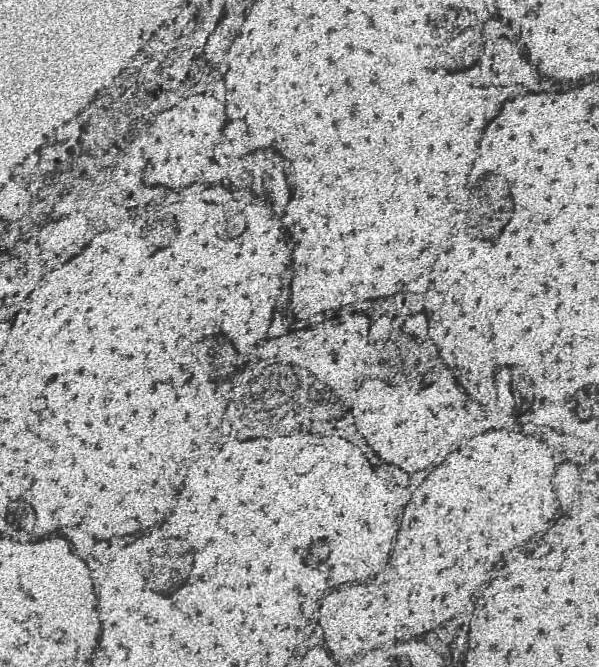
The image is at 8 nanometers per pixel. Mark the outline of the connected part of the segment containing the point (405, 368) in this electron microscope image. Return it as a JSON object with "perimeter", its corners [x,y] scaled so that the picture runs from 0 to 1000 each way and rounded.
{"perimeter":[[[654,496],[644,508],[621,511],[618,544],[611,568],[604,571],[598,592],[588,607],[588,622],[594,628],[598,652],[651,697],[691,709],[708,706],[733,682],[755,667],[780,658],[783,633],[778,631],[778,595],[765,580],[761,568],[748,559],[748,547],[735,535],[735,523],[715,505],[701,508],[678,496]]]}

